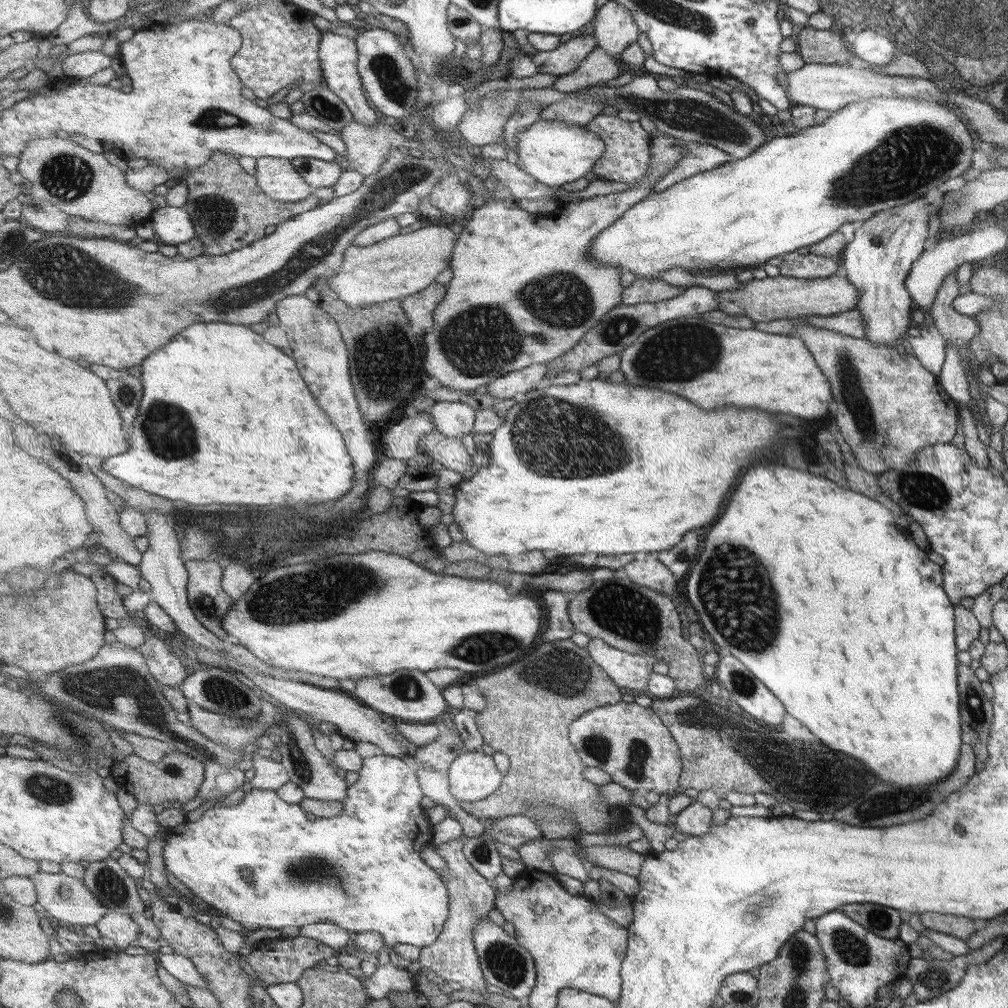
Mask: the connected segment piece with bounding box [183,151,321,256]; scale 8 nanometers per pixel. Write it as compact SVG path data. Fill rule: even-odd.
M217 151L205 166L190 170L183 181L190 188L187 210L195 223L196 238L203 240L205 256L223 256L251 246L267 236L269 226L278 226L317 208L321 202L315 195L301 202L281 202L271 198L258 183L258 177L247 174L238 156Z

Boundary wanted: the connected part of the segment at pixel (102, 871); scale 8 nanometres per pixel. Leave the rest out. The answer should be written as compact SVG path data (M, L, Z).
M117 860L93 862L85 874L83 880L89 890L109 910L127 914L148 912L137 892L137 879L129 876Z

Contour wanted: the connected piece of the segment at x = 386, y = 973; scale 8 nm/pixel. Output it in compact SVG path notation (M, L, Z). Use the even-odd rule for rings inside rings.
M386 963L377 965L376 971L363 980L365 992L375 1000L388 999L391 992L413 992L414 979L405 968L404 963L400 966Z

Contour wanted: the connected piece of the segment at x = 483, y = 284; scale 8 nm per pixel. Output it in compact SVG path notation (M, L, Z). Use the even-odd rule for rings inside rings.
M666 132L653 137L651 148L651 170L643 180L632 183L633 189L566 202L551 217L530 214L518 202L513 204L510 200L497 200L493 196L471 212L455 247L451 267L453 278L448 284L447 295L434 312L436 323L421 338L427 346L424 369L428 377L438 380L443 387L467 391L491 384L492 380L533 364L545 365L575 348L590 328L622 304L625 292L621 286L623 269L597 265L589 257L589 250L603 230L611 228L630 208L652 194L657 181L686 153L678 146L678 139ZM505 316L509 316L511 326L505 324Z

